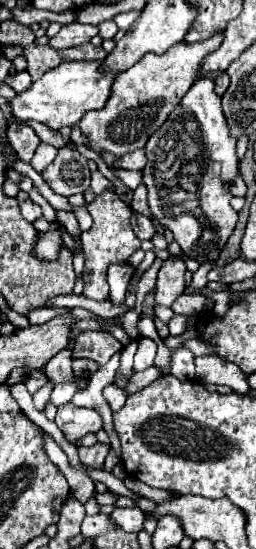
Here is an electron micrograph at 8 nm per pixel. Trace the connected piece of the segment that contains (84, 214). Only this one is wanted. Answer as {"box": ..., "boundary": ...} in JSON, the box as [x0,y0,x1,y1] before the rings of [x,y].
{"box":[73,206,93,231],"boundary":[[[86,206],[75,207],[73,212],[78,221],[79,227],[81,228],[81,231],[89,230],[92,227],[93,219],[91,218]]]}

